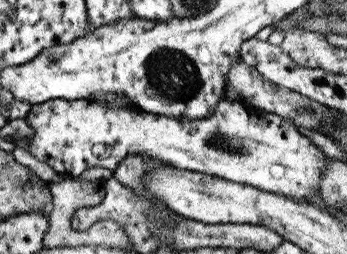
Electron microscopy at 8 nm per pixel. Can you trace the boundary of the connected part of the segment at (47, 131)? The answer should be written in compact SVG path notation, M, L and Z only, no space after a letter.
M228 97L217 103L210 116L193 121L150 114L128 106L106 106L89 99L56 98L31 105L31 108L25 120L34 136L29 139L31 145L24 146L25 150L37 160L48 164L55 172L68 177L77 177L84 170L95 167L115 171L123 158L145 155L181 170L217 176L299 201L319 193L319 181L327 167L327 156L292 123L271 111L250 107L242 102L236 103Z

